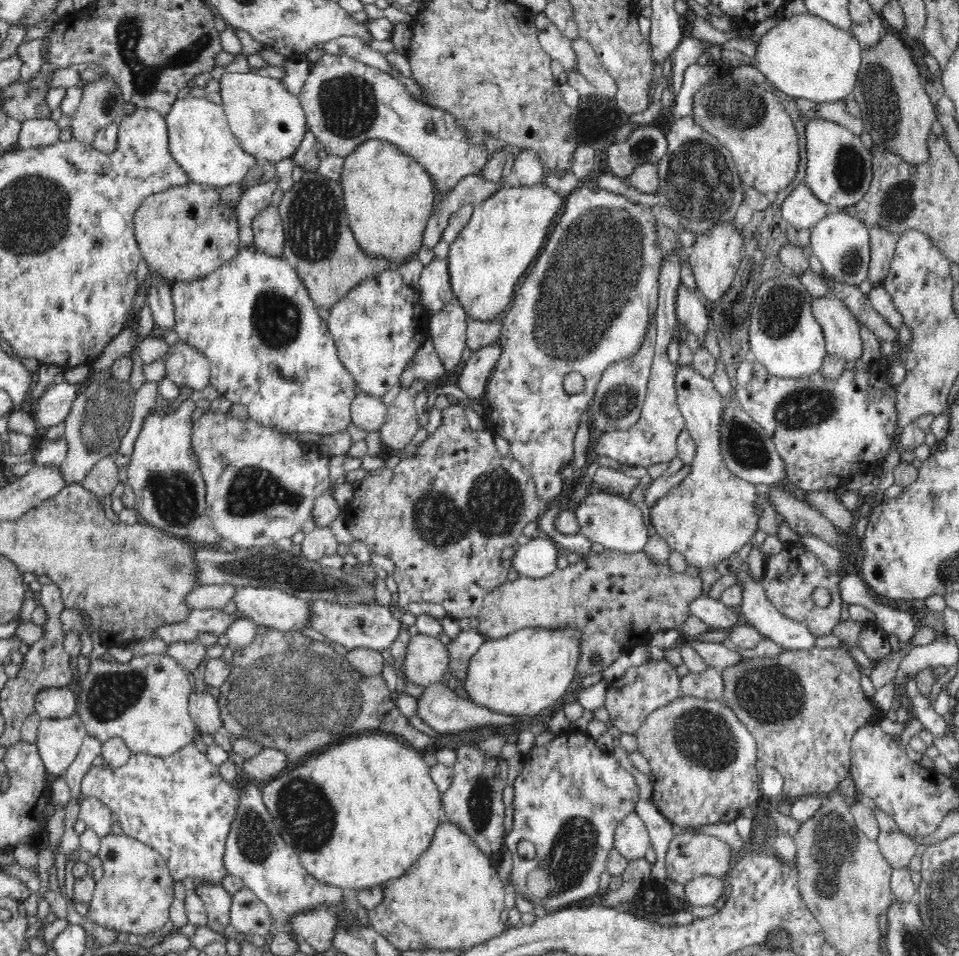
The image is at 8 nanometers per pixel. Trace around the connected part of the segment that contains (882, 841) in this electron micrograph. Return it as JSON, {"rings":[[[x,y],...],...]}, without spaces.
{"rings":[[[900,830],[892,832],[880,832],[876,840],[884,859],[890,863],[892,870],[905,867],[916,854],[916,843],[913,838]]]}

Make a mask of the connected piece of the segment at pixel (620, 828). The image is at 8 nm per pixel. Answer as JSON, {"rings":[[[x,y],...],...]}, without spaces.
{"rings":[[[635,811],[620,821],[615,831],[613,848],[629,861],[644,858],[651,845],[644,818]]]}

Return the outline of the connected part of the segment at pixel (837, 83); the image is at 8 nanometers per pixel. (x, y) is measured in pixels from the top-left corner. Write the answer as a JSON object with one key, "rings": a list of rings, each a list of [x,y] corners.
{"rings":[[[810,13],[784,17],[761,36],[751,65],[756,67],[785,98],[804,98],[815,103],[848,100],[852,95],[862,63],[862,48],[850,30],[834,28],[830,22]]]}

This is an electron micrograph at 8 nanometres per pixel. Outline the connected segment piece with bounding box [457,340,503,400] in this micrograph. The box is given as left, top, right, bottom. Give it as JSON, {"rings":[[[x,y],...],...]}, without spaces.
{"rings":[[[498,340],[486,348],[468,357],[458,378],[457,385],[471,398],[481,400],[485,394],[488,378],[494,370],[498,356],[502,355],[503,347]]]}

